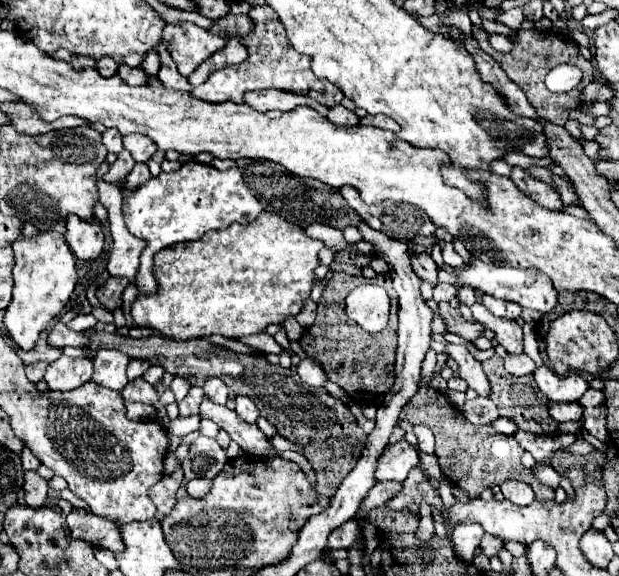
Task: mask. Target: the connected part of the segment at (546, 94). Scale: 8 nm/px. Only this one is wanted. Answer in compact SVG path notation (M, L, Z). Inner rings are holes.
M474 28L474 30L476 30L476 40L478 40L480 48L502 66L502 70L508 74L508 78L514 84L518 84L522 88L522 92L528 96L532 106L536 106L536 112L542 118L546 118L558 126L564 126L564 122L568 120L568 110L576 110L582 104L582 90L590 82L594 82L594 66L580 54L580 48L572 40L562 38L558 32L550 34L550 32L538 32L538 30L518 30L518 40L516 40L514 48L510 52L498 52L488 44L488 34L484 30L478 30L478 28ZM558 64L576 64L584 72L584 80L580 82L580 86L576 90L572 90L568 94L552 94L546 88L544 78Z

